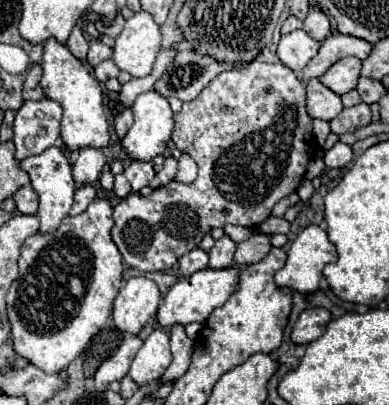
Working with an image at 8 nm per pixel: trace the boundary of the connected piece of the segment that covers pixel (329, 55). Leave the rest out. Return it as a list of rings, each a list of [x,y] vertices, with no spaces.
[[[333,33],[329,35],[323,43],[319,53],[307,63],[307,67],[303,69],[303,79],[313,79],[313,77],[321,77],[335,61],[355,55],[359,59],[367,59],[367,55],[373,51],[373,45],[367,43],[365,39],[353,37],[353,35],[341,35],[341,33]]]

